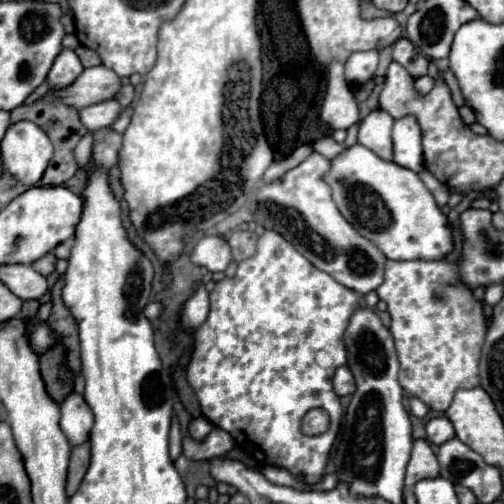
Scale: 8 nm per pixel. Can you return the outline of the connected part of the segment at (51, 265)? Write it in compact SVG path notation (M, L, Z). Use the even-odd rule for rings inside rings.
M47 253L45 257L41 257L39 261L35 261L33 263L33 267L35 267L35 271L39 271L41 275L51 275L53 271L55 271L55 261L57 261L57 257L55 257L55 253Z

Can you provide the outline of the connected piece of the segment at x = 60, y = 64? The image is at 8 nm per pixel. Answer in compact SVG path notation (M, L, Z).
M63 49L61 55L55 59L47 81L49 81L49 85L53 89L63 89L63 87L69 87L83 73L83 69L85 67L81 65L81 61L75 55L75 51Z

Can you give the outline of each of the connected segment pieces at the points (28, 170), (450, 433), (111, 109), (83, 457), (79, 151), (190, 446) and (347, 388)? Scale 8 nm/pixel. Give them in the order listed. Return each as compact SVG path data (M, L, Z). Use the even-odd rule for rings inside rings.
M31 121L11 125L1 141L5 169L23 185L33 187L51 161L53 147L45 131Z
M433 417L427 427L427 441L433 443L433 445L443 445L447 439L453 439L455 437L455 429L451 425L451 421L447 417Z
M111 99L111 101L103 101L103 103L81 109L79 117L81 117L83 125L89 131L95 131L95 129L113 125L115 119L121 115L121 111L123 111L123 105L119 101L115 101L115 99Z
M89 441L75 445L71 449L71 463L69 463L69 477L67 477L67 495L71 497L79 483L83 481L83 475L87 473L89 467Z
M87 133L87 135L77 143L77 147L75 147L75 159L77 159L79 163L87 163L87 161L89 161L89 157L91 157L91 145L93 145L91 133Z
M213 427L213 431L205 441L195 441L189 435L183 437L183 455L189 459L224 457L233 447L235 447L235 439L219 427Z
M347 365L339 367L333 375L333 389L337 395L349 395L355 391L355 381L353 381L353 375L349 371Z

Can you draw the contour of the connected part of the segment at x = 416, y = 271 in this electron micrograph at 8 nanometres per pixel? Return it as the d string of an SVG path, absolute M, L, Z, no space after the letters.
M391 261L385 263L385 281L377 287L379 299L387 303L391 315L391 335L401 361L399 383L405 397L417 397L433 411L447 411L457 389L471 389L479 385L479 355L487 333L487 319L483 303L467 291L455 275L455 263L449 261Z

